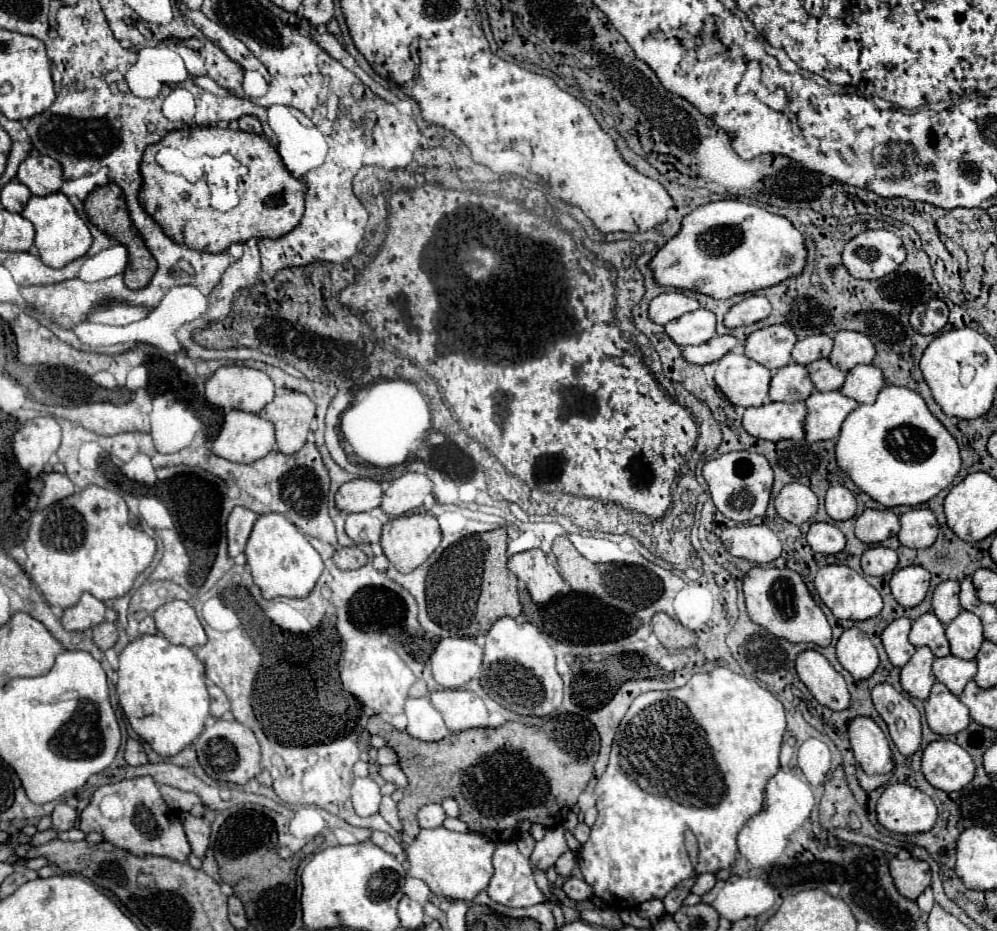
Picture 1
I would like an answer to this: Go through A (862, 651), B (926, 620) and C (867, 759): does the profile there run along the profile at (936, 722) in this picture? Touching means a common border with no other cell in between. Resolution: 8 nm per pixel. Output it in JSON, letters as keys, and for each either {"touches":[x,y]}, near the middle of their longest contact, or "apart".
{"A":"apart","B":"apart","C":"apart"}

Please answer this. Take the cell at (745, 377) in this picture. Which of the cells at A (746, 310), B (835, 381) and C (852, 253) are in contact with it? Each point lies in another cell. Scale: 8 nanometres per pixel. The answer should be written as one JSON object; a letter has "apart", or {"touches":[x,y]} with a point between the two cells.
{"A":"apart","B":"apart","C":"apart"}

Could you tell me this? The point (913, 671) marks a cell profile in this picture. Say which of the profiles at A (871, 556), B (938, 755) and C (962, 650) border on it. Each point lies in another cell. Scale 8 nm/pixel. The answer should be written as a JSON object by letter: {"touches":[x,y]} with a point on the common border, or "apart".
{"A":"apart","B":"apart","C":"apart"}

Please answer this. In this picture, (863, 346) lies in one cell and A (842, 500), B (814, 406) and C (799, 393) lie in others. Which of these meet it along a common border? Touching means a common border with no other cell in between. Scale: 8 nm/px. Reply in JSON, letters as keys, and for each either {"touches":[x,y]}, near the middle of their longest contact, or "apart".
{"A":"apart","B":"apart","C":"apart"}

